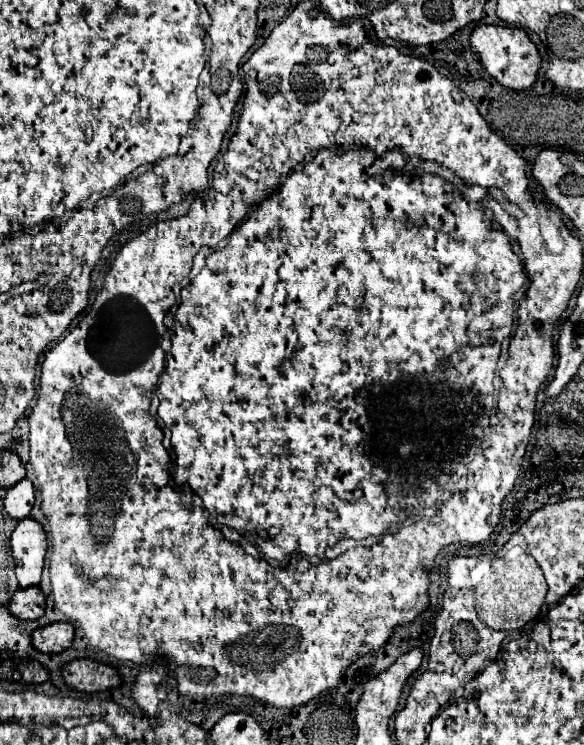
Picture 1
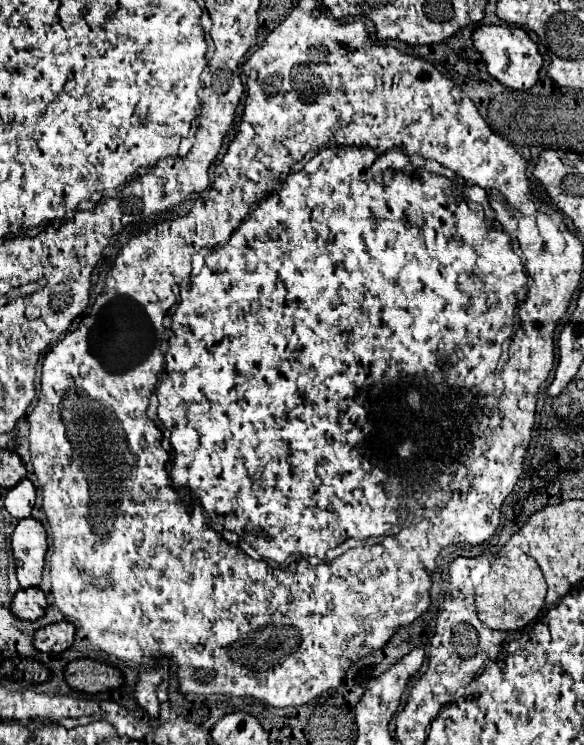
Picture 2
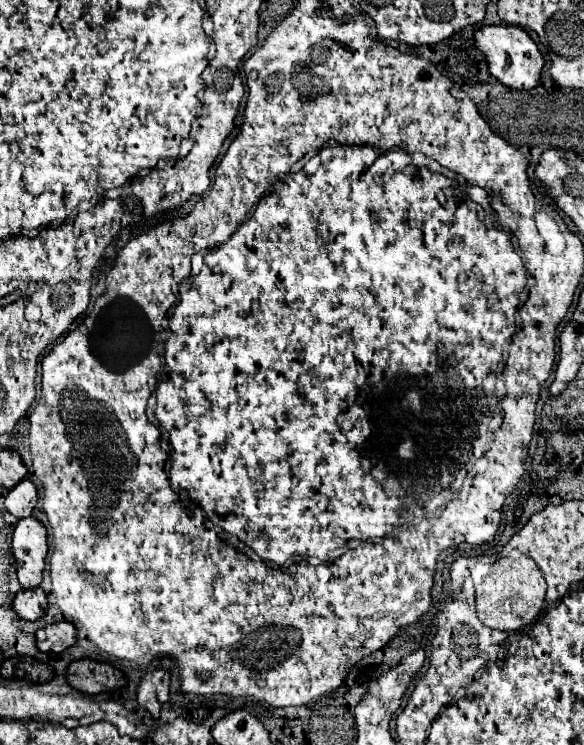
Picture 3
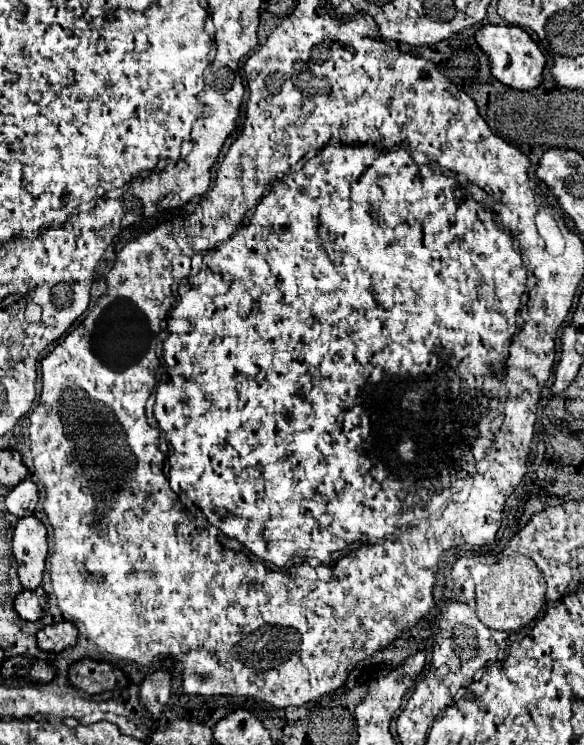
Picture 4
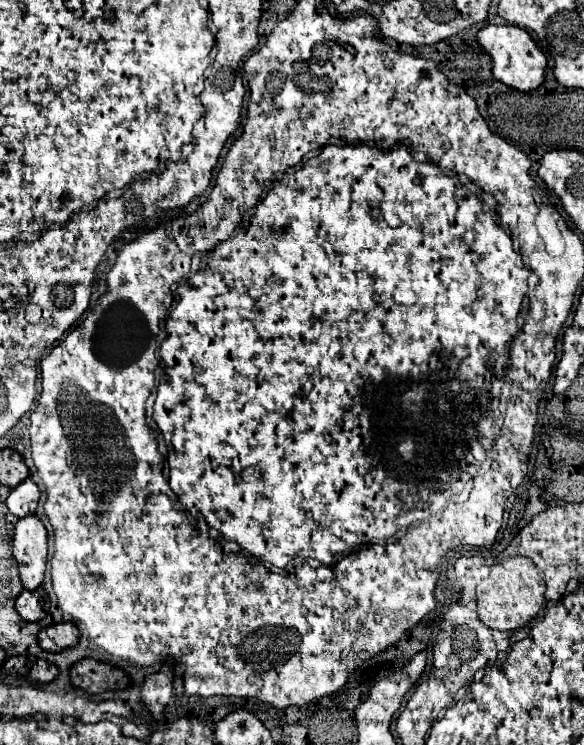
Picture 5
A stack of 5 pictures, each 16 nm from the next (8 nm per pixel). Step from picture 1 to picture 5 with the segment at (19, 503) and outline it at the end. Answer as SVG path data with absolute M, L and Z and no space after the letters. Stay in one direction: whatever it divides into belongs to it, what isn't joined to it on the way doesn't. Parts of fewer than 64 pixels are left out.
M26 478L26 480L20 482L16 488L12 488L10 496L6 498L6 506L8 506L8 510L10 510L14 516L24 518L24 516L36 512L38 498L40 498L38 486L36 486L30 478Z

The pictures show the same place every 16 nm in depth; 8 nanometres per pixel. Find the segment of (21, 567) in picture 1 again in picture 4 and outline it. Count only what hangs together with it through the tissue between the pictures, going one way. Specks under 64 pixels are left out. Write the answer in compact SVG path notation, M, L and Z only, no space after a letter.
M28 516L18 520L14 528L12 554L18 562L20 584L28 590L38 588L42 582L46 554L48 554L46 528L38 518Z

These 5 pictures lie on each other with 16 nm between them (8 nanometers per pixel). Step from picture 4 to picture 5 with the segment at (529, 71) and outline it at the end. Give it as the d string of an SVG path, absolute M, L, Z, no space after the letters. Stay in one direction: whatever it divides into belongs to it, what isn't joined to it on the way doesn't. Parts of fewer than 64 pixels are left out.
M500 24L500 26L484 26L476 34L478 44L484 48L484 52L492 60L492 74L502 84L516 88L516 90L534 90L544 82L544 68L546 68L546 56L536 46L536 42L530 38L530 34L518 26Z

